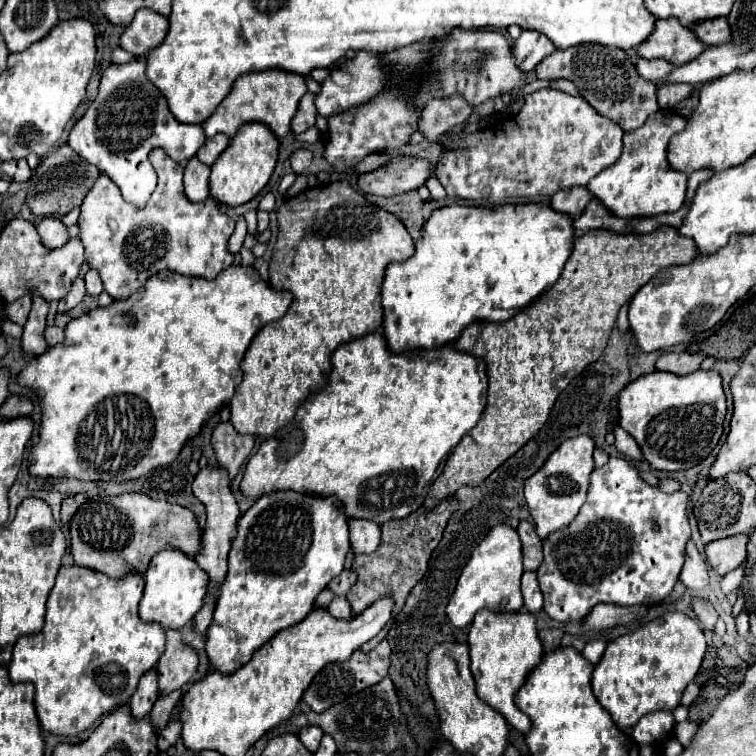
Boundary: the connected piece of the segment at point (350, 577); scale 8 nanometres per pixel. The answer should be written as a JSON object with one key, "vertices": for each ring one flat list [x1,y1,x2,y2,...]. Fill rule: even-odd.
{"vertices":[[344,570,340,576,336,576,336,578,328,584,328,588,334,592,334,596,344,596,354,582,356,582,356,574,354,574,352,570]]}

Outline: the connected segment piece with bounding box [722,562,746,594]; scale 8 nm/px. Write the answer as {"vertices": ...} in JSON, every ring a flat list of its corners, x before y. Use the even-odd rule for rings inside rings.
{"vertices":[[746,562,742,566,738,566,736,570,732,570,724,580,722,580,722,590,724,594,730,594,732,590,738,590,742,578,744,578,744,570,746,570]]}

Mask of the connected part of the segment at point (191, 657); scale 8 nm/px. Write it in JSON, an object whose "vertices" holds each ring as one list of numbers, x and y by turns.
{"vertices":[[166,630,166,652,158,660,158,692,166,696,186,686,198,668,198,656,192,648,182,644,176,630]]}

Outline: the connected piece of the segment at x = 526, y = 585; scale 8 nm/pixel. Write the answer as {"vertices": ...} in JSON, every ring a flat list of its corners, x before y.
{"vertices":[[524,572,522,596,524,596,524,608,528,612,538,612,542,608,542,592,540,592,540,586,536,580,536,572]]}

